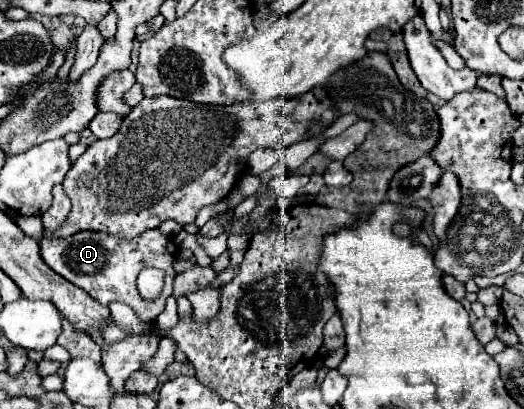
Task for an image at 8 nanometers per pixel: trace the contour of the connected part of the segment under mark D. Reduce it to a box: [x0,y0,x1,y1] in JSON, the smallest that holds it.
[40,230,176,322]

